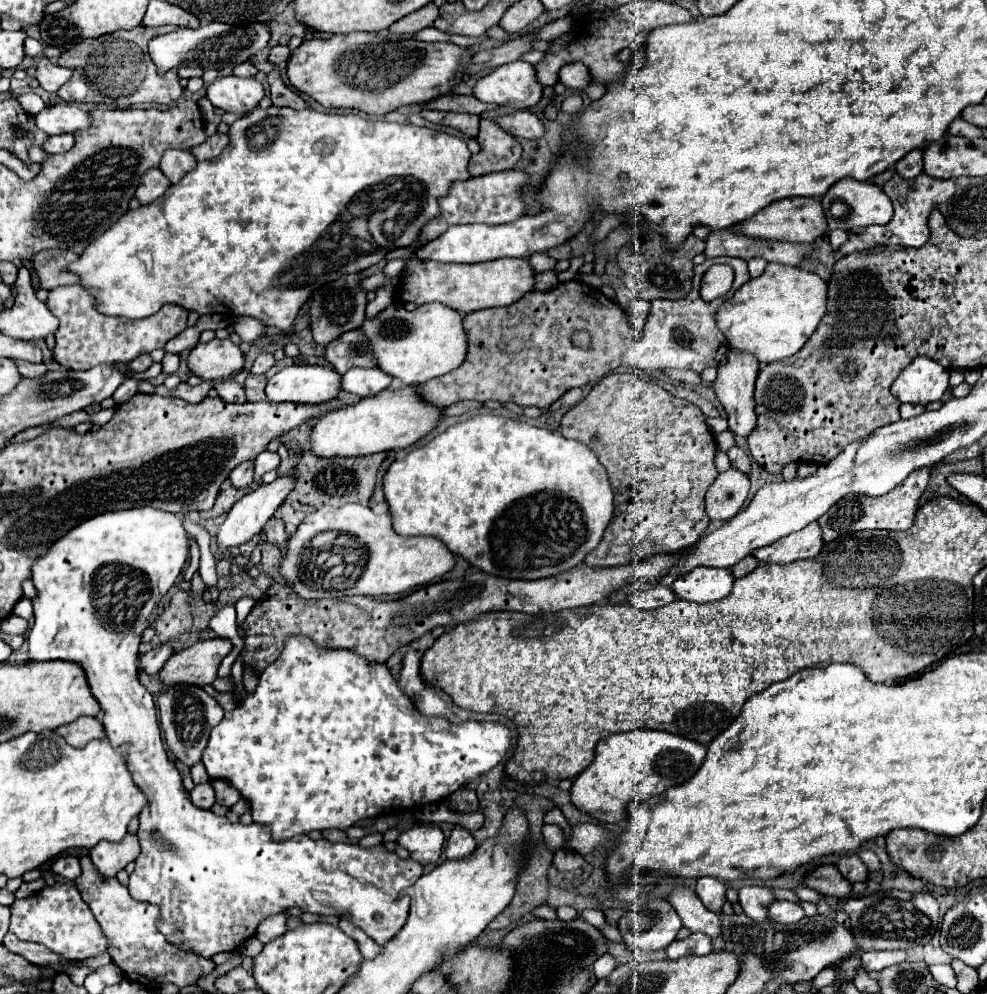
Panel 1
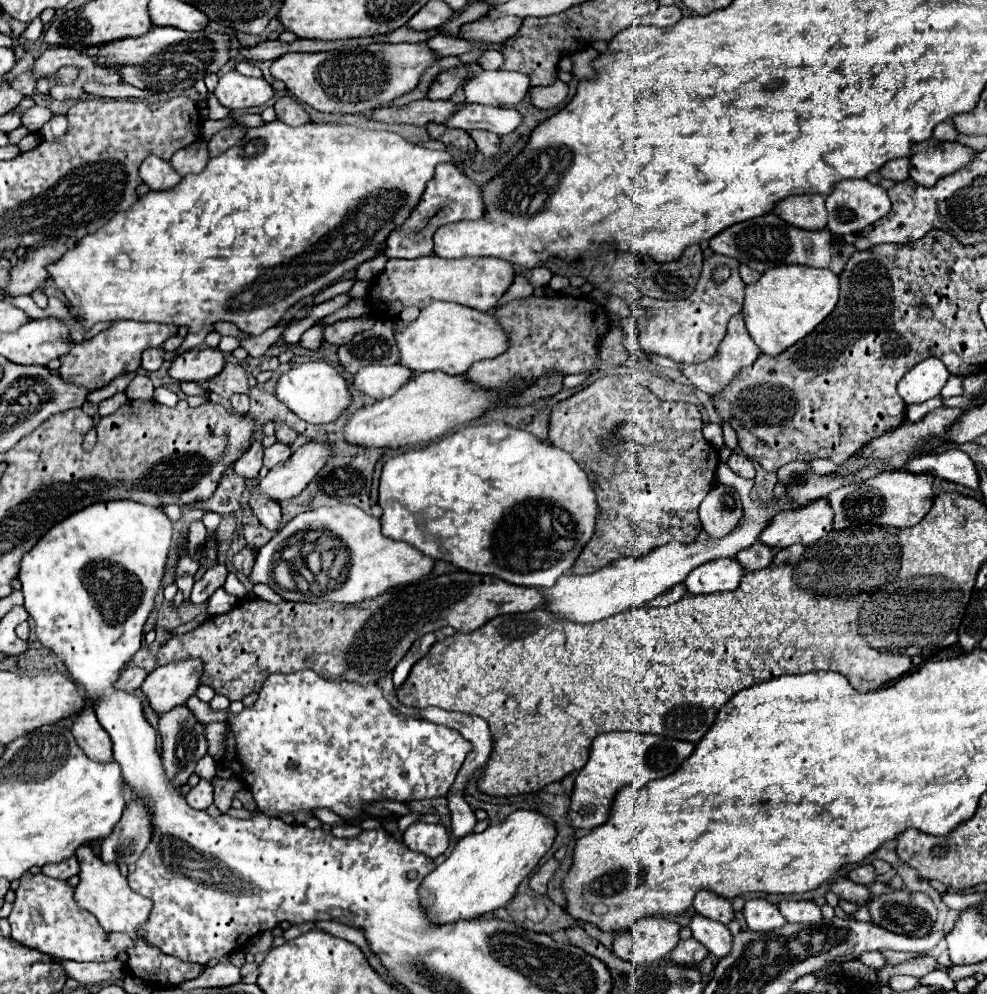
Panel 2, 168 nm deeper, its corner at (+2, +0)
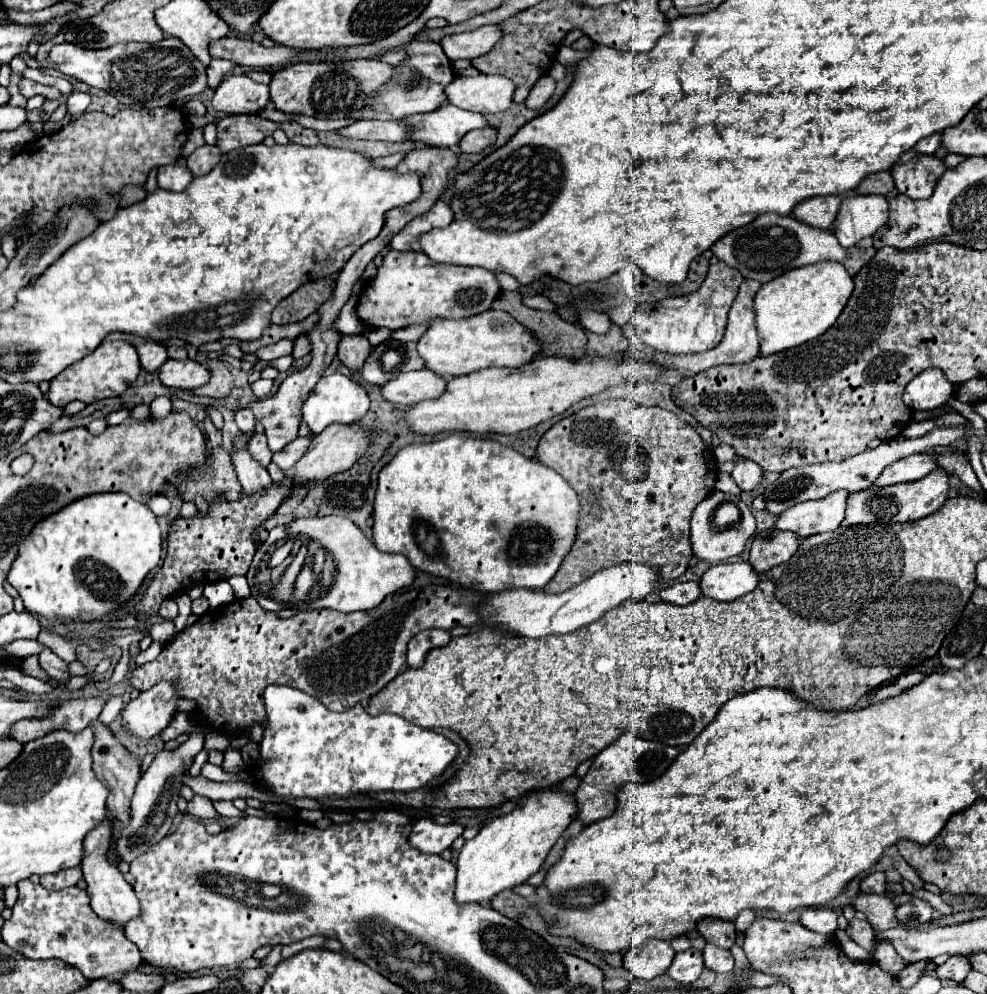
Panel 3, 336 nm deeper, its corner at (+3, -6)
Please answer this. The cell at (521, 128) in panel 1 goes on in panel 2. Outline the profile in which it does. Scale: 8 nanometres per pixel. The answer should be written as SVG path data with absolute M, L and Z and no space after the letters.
M462 104L450 120L446 120L448 128L462 128L462 130L488 130L498 136L510 134L522 122L522 116L514 108L492 108L482 104Z

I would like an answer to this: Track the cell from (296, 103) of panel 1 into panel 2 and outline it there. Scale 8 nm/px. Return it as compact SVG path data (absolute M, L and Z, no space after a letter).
M290 96L278 98L278 102L274 104L274 110L276 110L276 116L282 122L286 122L288 126L302 126L302 124L310 122L310 116L308 116L308 112L304 112L302 104Z

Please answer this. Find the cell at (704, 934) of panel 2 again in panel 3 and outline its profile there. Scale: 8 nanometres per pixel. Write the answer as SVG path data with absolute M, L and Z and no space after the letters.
M705 944L703 948L705 966L713 972L731 972L733 970L733 956L729 950L713 944Z

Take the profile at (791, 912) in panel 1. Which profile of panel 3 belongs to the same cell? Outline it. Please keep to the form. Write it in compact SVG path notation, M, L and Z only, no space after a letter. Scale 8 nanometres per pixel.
M809 908L801 912L799 922L813 932L819 934L833 934L837 930L837 914L825 908Z

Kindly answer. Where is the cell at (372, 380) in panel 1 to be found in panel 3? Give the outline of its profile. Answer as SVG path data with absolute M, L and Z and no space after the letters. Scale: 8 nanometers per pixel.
M431 370L401 372L397 378L381 384L381 394L387 402L411 406L423 398L437 398L445 390L445 378L433 374Z

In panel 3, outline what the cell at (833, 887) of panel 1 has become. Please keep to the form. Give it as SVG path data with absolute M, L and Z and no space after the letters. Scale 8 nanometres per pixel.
M859 892L853 900L851 900L851 906L857 910L857 912L863 912L867 914L867 920L869 924L873 926L875 932L881 932L881 930L889 930L889 928L895 928L899 922L895 918L895 904L885 898L885 896L879 896L879 894L865 894L865 892Z

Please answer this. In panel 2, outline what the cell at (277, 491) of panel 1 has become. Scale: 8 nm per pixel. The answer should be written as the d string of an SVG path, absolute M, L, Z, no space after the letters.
M308 440L286 462L276 464L258 486L262 492L266 492L266 496L278 502L294 498L312 482L330 456L332 446L328 442Z

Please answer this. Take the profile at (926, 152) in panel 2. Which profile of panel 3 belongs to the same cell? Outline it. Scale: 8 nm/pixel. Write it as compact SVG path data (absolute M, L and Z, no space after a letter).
M909 150L895 162L891 174L901 194L907 194L909 198L929 198L945 170L945 162L937 156Z

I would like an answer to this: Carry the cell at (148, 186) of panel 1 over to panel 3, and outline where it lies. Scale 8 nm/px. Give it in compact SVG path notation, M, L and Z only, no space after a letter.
M169 164L169 166L157 168L157 184L163 190L181 192L189 186L191 180L193 180L193 176L185 164Z

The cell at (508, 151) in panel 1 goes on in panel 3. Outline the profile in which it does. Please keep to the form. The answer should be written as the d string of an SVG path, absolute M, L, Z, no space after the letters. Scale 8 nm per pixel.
M483 128L483 130L473 130L469 134L463 136L459 148L465 154L479 154L483 152L487 146L495 144L497 138L497 130L495 128Z

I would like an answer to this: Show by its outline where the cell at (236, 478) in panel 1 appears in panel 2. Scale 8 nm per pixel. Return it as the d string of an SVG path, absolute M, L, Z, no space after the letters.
M254 440L252 446L240 456L240 460L234 464L234 472L252 480L258 478L258 472L262 468L262 454L264 454L264 446L260 440Z

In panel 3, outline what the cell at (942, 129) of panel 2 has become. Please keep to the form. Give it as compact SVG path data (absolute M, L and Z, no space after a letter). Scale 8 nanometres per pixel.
M931 134L929 138L923 138L921 142L917 142L915 150L923 152L923 154L935 154L941 148L941 134Z

